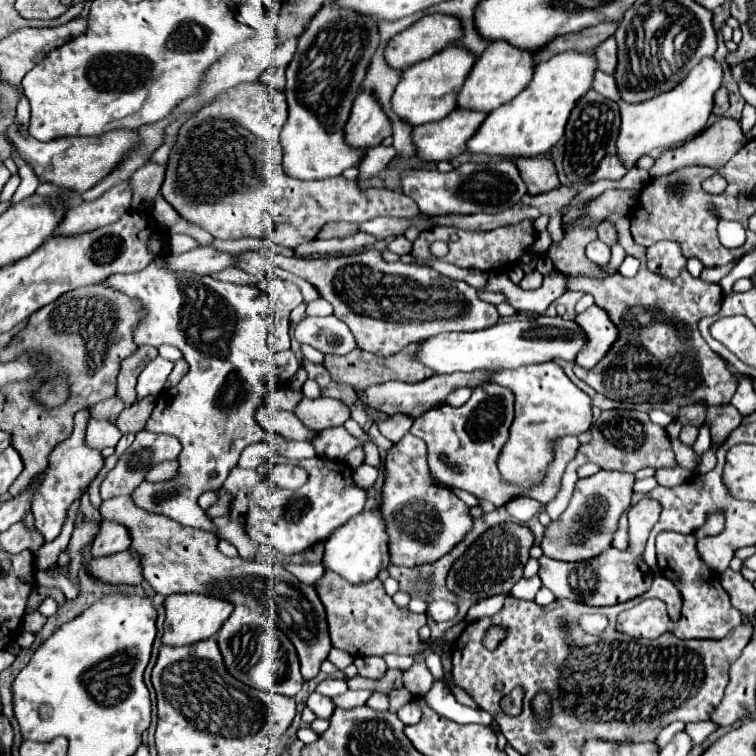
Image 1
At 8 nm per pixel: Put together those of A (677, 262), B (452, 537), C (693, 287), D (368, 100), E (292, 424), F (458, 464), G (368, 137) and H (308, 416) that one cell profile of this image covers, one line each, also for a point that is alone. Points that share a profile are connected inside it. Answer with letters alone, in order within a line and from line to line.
A
B
C
D G
E
F
H

